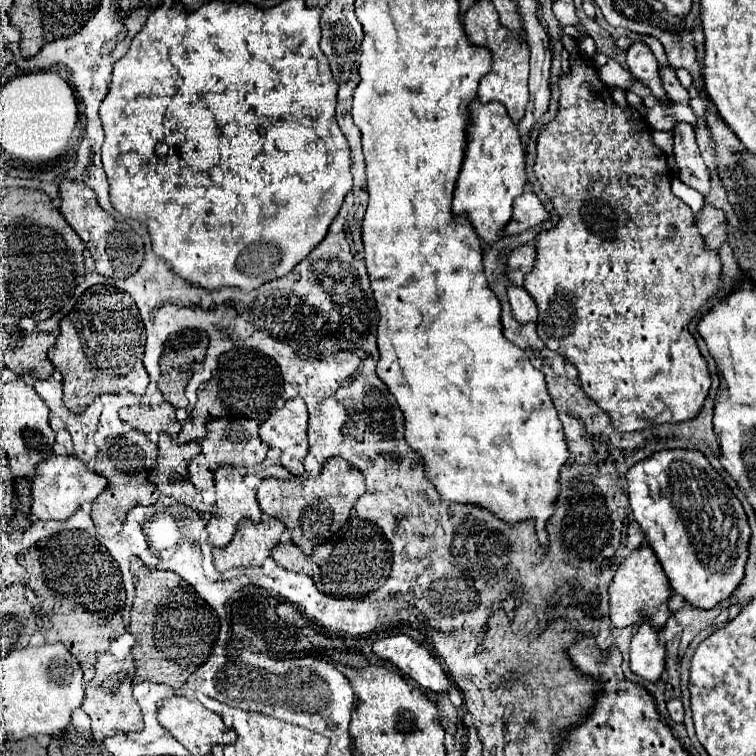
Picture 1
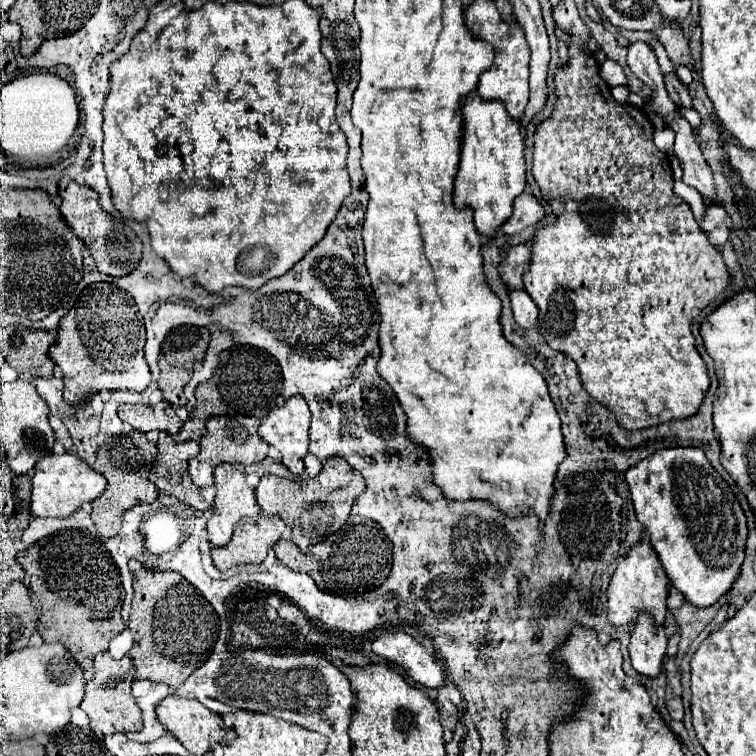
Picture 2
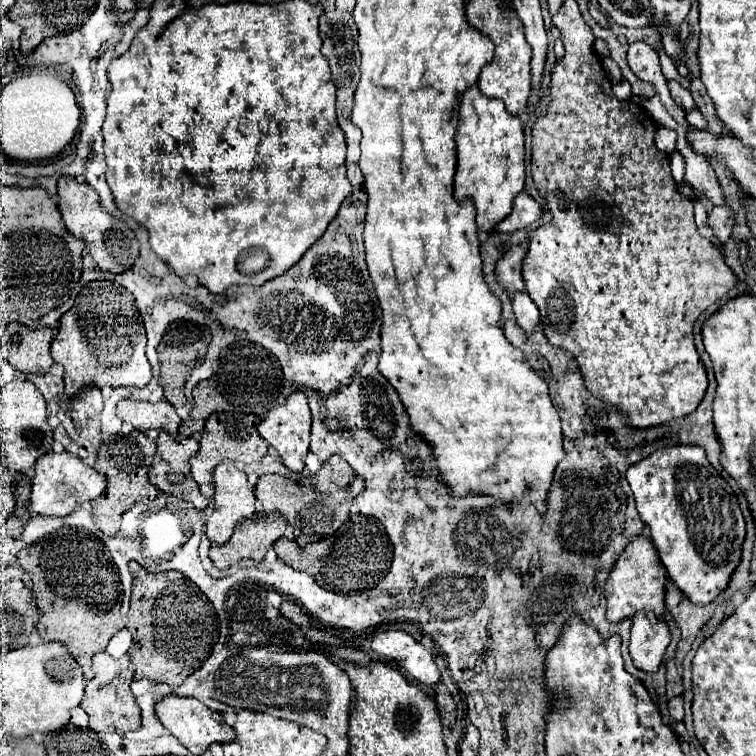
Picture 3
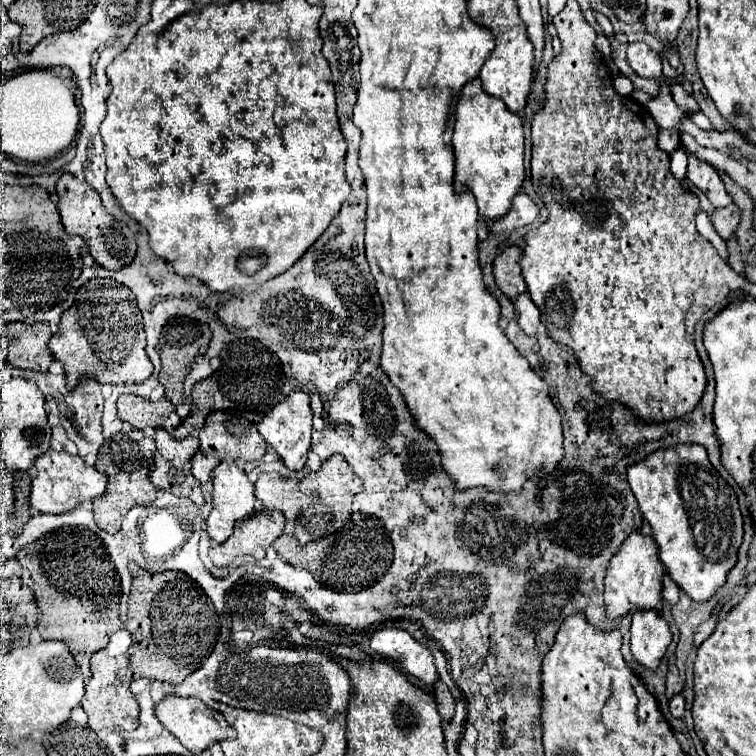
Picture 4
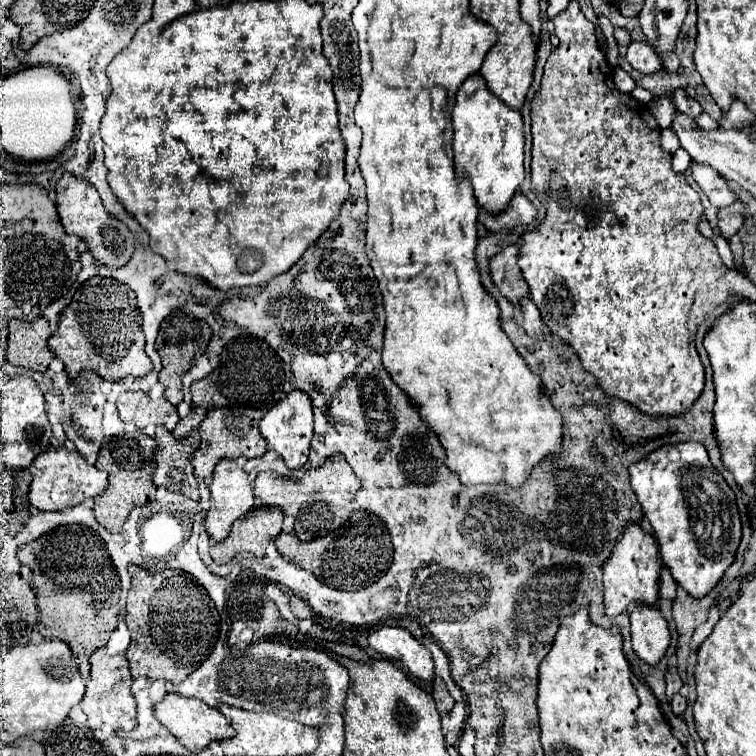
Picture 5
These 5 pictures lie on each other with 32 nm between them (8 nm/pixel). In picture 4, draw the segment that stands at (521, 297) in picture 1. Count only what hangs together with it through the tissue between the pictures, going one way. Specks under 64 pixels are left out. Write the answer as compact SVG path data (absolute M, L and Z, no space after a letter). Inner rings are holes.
M522 294L522 296L518 296L518 300L514 302L514 306L516 306L516 312L518 312L518 324L520 324L520 328L528 336L536 336L536 324L542 324L540 322L540 312L538 312L536 304L530 300L528 294Z

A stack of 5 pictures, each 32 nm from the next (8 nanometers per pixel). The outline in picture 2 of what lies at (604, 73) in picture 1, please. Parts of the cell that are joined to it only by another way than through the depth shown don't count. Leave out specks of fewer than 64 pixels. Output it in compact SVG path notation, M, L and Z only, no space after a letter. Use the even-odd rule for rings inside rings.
M606 60L602 66L600 66L600 72L602 72L602 78L610 84L610 86L620 86L620 84L628 84L622 68L614 62L614 60Z

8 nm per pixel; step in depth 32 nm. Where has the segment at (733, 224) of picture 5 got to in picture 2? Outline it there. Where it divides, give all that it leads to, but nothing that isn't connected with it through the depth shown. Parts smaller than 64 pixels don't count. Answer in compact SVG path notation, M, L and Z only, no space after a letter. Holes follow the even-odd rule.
M712 204L708 210L706 210L706 216L704 216L704 222L700 224L702 230L710 232L708 240L712 246L720 248L720 244L726 244L728 242L728 236L730 236L730 216L726 212L726 208L718 206L718 204Z

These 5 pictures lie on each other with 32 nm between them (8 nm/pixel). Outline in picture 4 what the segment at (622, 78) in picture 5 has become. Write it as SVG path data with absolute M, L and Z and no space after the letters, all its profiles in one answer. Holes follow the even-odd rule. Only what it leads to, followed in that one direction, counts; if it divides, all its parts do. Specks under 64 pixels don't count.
M620 72L620 76L616 76L616 80L614 80L614 90L616 90L620 96L628 96L628 94L634 90L634 84L632 84L632 80L630 80L628 76L624 76L624 74Z

